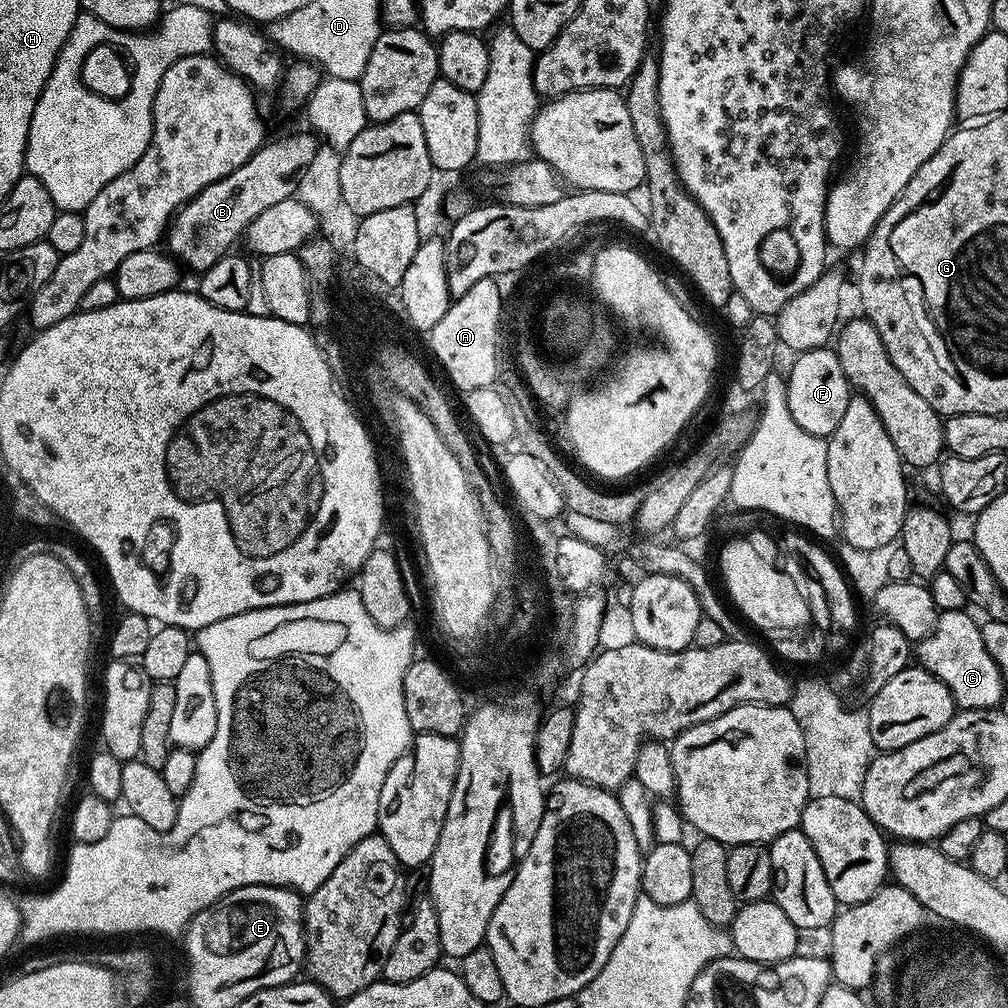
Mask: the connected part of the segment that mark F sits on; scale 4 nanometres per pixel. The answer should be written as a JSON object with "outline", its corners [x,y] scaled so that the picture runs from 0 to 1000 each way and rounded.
{"outline":[[[821,343],[793,350],[787,357],[790,358],[786,366],[780,369],[784,411],[788,419],[796,423],[796,427],[820,435],[829,426],[831,419],[835,419],[835,411],[839,411],[843,396],[843,382],[835,367],[835,359],[831,359],[828,348]]]}

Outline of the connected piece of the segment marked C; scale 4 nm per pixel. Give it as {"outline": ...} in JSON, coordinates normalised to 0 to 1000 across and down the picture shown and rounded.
{"outline":[[[956,605],[933,607],[929,624],[908,640],[907,651],[912,662],[930,671],[940,682],[942,688],[948,693],[949,703],[988,702],[996,690],[998,677],[986,653],[982,653],[978,637],[974,637],[972,619],[964,616],[958,608]]]}

